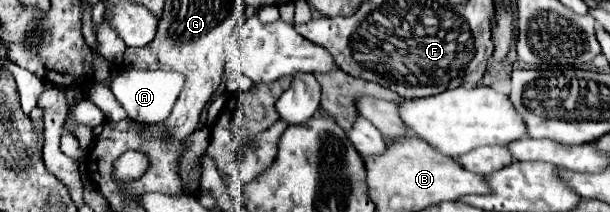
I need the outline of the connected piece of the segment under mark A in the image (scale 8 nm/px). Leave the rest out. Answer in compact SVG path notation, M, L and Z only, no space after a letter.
M124 69L124 71L118 71L110 81L110 89L116 95L116 99L122 103L122 107L126 109L128 117L146 125L164 123L168 119L182 87L184 87L184 77L180 77L176 71Z

